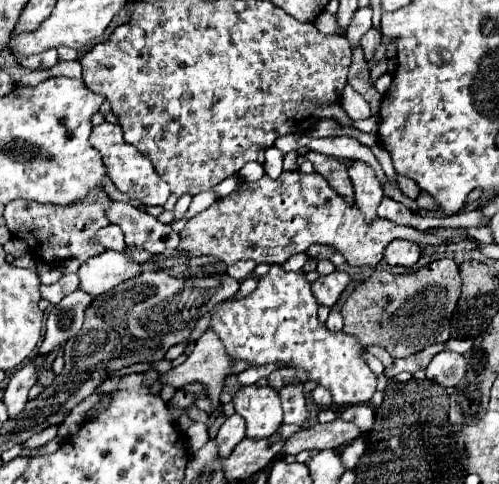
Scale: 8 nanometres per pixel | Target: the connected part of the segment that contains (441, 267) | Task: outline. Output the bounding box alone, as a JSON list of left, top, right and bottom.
[342,260,462,360]

